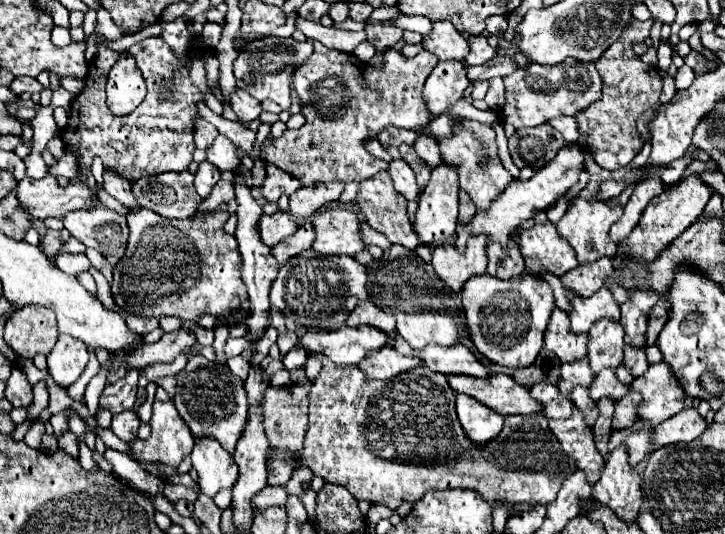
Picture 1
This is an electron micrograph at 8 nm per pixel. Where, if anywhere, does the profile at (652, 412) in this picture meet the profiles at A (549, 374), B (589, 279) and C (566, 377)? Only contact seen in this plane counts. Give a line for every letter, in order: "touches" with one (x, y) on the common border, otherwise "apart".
A: apart
B: apart
C: apart

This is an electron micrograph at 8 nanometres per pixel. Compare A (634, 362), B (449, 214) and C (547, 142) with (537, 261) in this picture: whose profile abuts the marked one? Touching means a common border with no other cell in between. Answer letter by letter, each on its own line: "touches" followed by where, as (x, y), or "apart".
A: apart
B: apart
C: apart

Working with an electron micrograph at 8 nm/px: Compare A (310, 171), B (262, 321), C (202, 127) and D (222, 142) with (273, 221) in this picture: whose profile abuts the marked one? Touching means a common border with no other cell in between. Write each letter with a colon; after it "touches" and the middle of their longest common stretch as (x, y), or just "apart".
A: apart
B: touches (259, 233)
C: apart
D: apart

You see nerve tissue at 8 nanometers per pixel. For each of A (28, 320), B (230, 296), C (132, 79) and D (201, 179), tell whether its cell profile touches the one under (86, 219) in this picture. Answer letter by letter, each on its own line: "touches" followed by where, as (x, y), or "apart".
A: apart
B: touches (126, 242)
C: apart
D: apart

